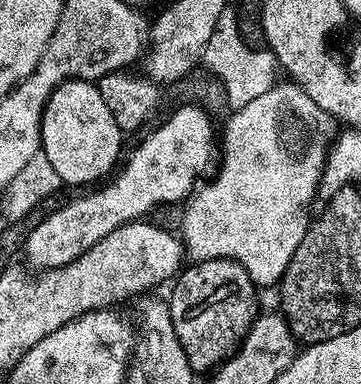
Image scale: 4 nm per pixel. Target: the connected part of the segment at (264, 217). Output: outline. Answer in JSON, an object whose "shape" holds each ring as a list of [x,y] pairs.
{"shape":[[[291,80],[277,81],[270,92],[264,92],[258,100],[250,100],[250,104],[233,109],[231,113],[224,130],[222,126],[218,169],[214,177],[205,181],[183,207],[184,223],[178,234],[192,262],[204,262],[207,258],[233,258],[242,264],[242,268],[246,268],[255,286],[275,287],[308,231],[308,209],[318,198],[330,139],[337,133],[338,123],[325,110],[318,108],[318,104],[306,96],[304,89]]]}

